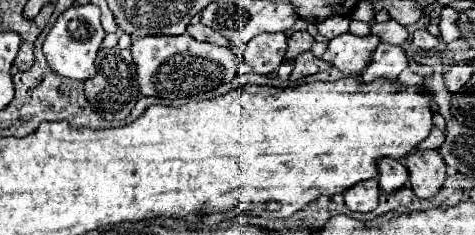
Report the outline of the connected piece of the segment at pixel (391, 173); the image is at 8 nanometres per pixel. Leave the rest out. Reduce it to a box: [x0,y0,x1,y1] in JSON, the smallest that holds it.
[377,158,407,192]

